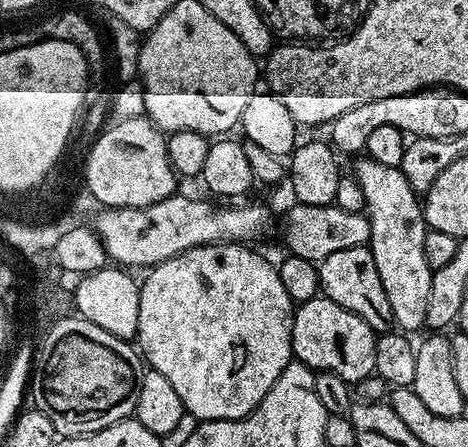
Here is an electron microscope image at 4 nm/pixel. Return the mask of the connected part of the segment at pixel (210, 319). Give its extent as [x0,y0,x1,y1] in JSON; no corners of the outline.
[139,243,295,420]

